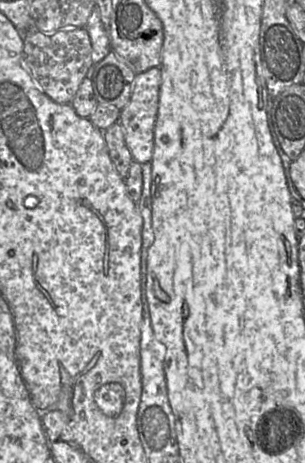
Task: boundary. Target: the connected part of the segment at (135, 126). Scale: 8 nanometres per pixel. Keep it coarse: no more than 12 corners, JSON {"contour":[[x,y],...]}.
{"contour":[[160,68],[136,74],[120,112],[133,160],[152,161]]}

